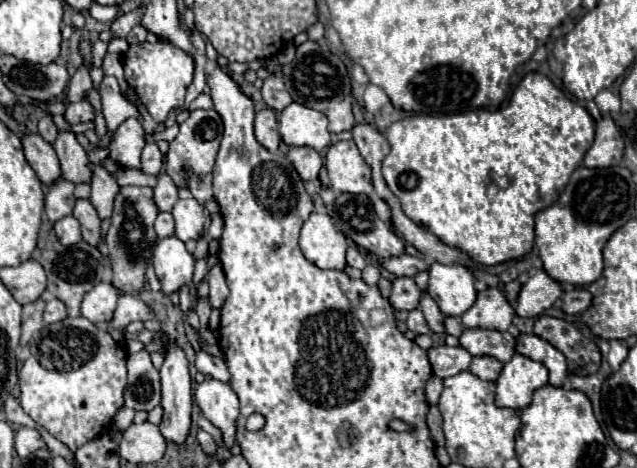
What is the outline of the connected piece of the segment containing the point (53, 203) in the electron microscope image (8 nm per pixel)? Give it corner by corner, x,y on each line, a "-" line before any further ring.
65,179
53,181
53,185
49,187
49,193
45,195
45,213
47,213
49,221
57,221
57,219
71,215
73,205
77,201
73,197
73,189
75,189
75,185

